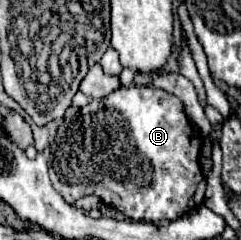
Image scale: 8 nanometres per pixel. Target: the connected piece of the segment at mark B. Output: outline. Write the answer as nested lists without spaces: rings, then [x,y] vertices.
[[[127,86],[127,88],[119,88],[113,94],[101,98],[101,100],[91,100],[87,106],[83,106],[81,110],[67,114],[61,128],[55,134],[55,140],[51,144],[51,182],[53,188],[63,196],[65,202],[73,204],[77,198],[93,194],[97,198],[103,200],[103,204],[123,212],[127,218],[131,220],[139,220],[139,222],[159,222],[159,220],[177,220],[183,214],[187,214],[189,210],[195,210],[197,206],[203,204],[203,196],[205,196],[205,178],[201,176],[201,166],[199,166],[199,148],[201,148],[201,140],[199,140],[199,130],[193,128],[193,124],[189,122],[189,118],[183,112],[183,102],[159,88],[153,86]]]

